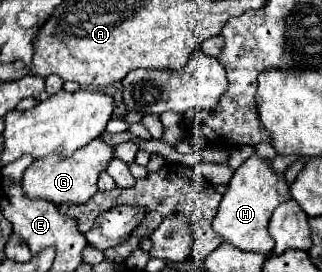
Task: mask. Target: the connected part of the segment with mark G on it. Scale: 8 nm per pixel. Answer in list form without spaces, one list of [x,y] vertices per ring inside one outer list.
[[[96,137],[90,141],[86,147],[74,151],[70,157],[62,157],[60,153],[52,153],[50,157],[42,157],[34,161],[24,177],[22,177],[22,187],[28,197],[42,197],[48,199],[56,205],[60,203],[84,203],[96,193],[96,181],[102,171],[110,165],[114,159],[114,145],[102,141],[102,137]]]

